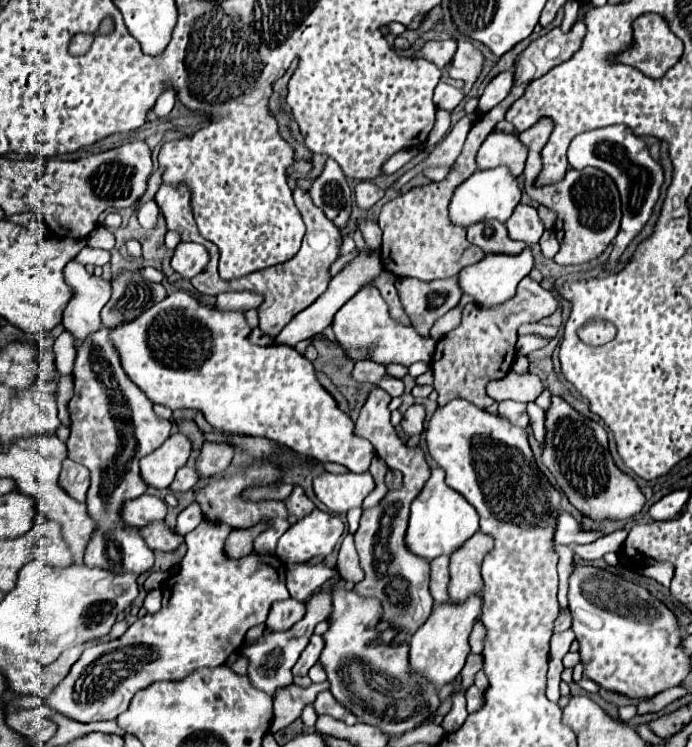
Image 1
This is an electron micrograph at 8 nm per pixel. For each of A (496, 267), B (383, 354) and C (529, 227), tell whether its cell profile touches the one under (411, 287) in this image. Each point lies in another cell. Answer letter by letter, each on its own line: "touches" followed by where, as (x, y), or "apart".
A: touches (460, 285)
B: touches (417, 331)
C: apart

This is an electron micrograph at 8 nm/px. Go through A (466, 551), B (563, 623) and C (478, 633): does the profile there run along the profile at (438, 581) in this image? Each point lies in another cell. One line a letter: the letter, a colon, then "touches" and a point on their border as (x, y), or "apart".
A: touches (449, 579)
B: apart
C: apart

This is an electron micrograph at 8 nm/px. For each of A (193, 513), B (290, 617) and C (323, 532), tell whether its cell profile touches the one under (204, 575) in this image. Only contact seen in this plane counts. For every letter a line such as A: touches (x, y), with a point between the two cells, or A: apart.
A: touches (193, 529)
B: touches (271, 607)
C: touches (279, 559)

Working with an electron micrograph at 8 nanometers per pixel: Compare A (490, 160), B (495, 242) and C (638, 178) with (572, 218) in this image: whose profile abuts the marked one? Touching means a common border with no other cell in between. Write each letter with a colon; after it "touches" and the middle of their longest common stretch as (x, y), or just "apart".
A: touches (527, 151)
B: apart
C: touches (615, 186)

